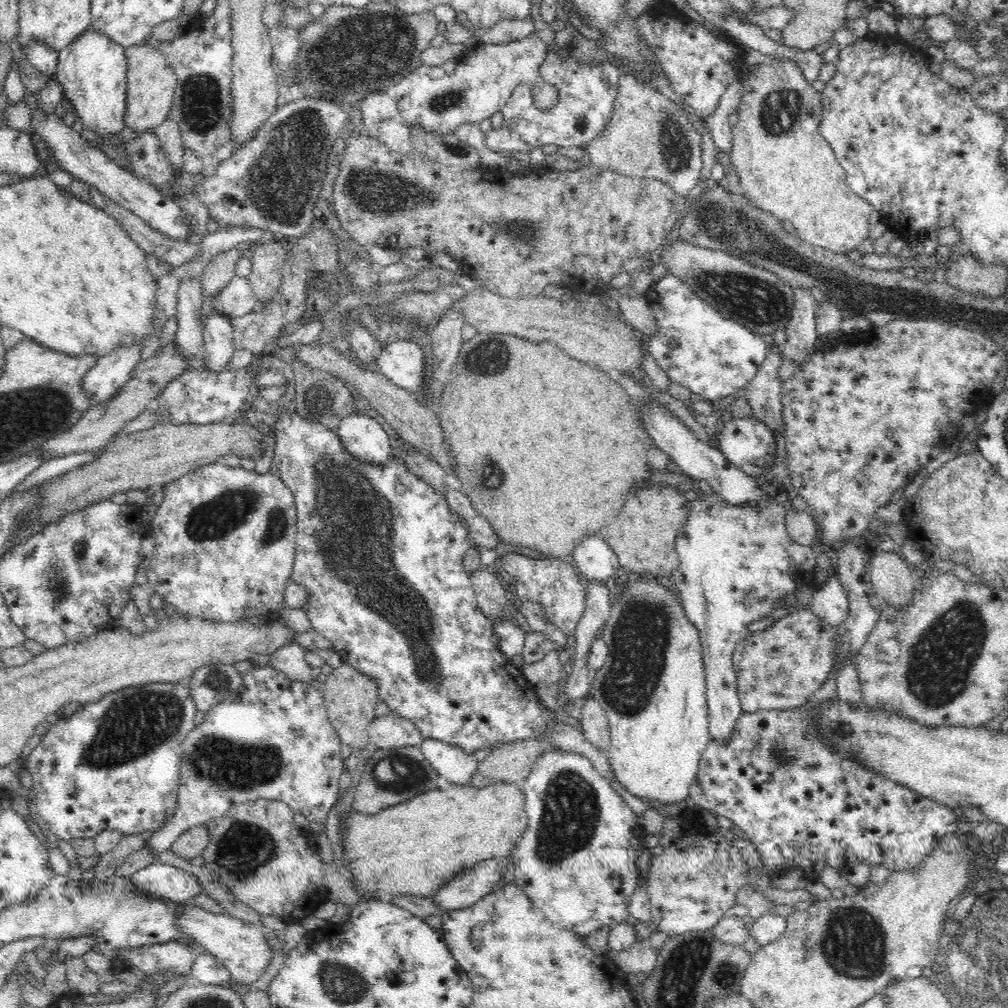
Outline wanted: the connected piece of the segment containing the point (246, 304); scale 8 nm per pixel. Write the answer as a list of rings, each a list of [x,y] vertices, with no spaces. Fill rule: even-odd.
[[[234,276],[219,292],[216,311],[230,319],[240,319],[253,315],[257,298],[246,277]]]

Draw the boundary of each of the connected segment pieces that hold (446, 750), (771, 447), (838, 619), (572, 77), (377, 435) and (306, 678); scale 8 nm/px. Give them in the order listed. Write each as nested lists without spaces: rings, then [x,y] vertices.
[[[424,739],[420,747],[425,759],[438,771],[440,777],[452,785],[471,785],[470,780],[479,765],[474,755],[441,740]]]
[[[753,416],[726,418],[717,430],[718,449],[730,463],[746,474],[765,475],[769,465],[760,467],[754,460],[770,458],[777,454],[776,434],[767,424]]]
[[[834,573],[830,575],[828,582],[814,592],[809,599],[812,612],[828,621],[830,625],[837,628],[846,620],[849,613],[849,598]]]
[[[547,51],[539,73],[548,84],[556,87],[558,102],[549,109],[540,110],[533,101],[532,85],[520,82],[500,111],[502,126],[520,133],[532,147],[556,144],[566,148],[582,147],[586,152],[587,144],[605,131],[605,126],[612,116],[619,78],[625,71],[610,60],[595,65],[580,65],[572,55],[562,61],[556,53]]]
[[[357,413],[341,416],[335,433],[340,437],[344,449],[366,464],[383,467],[397,452],[397,444],[389,428],[368,415]]]
[[[296,642],[286,643],[278,652],[270,655],[270,662],[273,668],[283,672],[291,680],[300,680],[301,682],[312,682],[318,679],[320,668],[311,668],[305,660],[305,654],[308,650]]]

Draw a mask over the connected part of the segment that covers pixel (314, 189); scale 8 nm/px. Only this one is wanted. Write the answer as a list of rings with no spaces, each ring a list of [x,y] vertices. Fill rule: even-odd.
[[[294,96],[289,99],[288,103],[277,107],[272,116],[260,126],[256,131],[256,136],[248,142],[244,142],[241,147],[236,150],[236,152],[228,157],[226,160],[223,160],[218,164],[218,169],[213,176],[204,177],[202,184],[200,184],[196,190],[193,192],[198,199],[208,209],[210,212],[210,218],[216,221],[224,221],[230,223],[231,226],[240,226],[240,225],[249,225],[256,228],[263,228],[264,230],[269,230],[274,233],[276,237],[287,239],[289,237],[304,237],[308,234],[310,230],[313,229],[314,225],[314,207],[318,200],[318,196],[323,187],[323,180],[326,178],[326,170],[328,166],[328,156],[330,156],[330,150],[334,146],[334,140],[340,138],[342,133],[344,133],[344,127],[348,122],[348,112],[347,108],[344,108],[342,104],[336,104],[331,100],[320,100],[319,98],[310,98],[302,96],[301,98]]]

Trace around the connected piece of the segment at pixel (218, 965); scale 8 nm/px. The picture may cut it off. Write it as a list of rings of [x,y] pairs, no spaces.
[[[205,951],[198,952],[195,955],[189,977],[194,983],[199,982],[209,985],[232,984],[229,970],[214,955]]]

